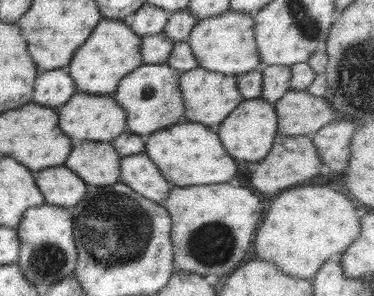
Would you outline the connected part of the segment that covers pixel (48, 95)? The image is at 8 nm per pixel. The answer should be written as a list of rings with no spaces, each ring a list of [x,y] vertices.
[[[47,70],[37,76],[33,102],[49,108],[63,106],[78,92],[77,85],[67,70]]]

